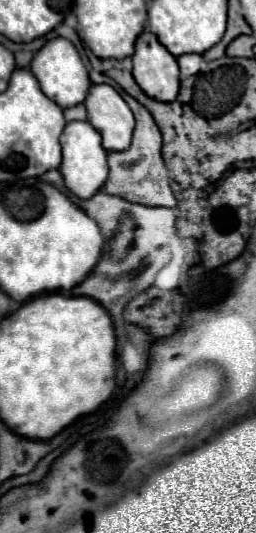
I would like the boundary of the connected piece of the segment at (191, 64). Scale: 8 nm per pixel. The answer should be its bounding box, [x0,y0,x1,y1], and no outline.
[177,54,203,78]

